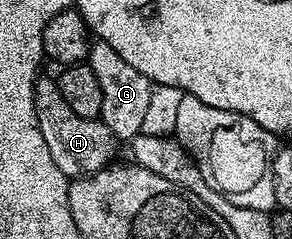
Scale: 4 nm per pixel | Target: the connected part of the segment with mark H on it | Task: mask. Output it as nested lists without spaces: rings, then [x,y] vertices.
[[[43,74],[35,81],[35,109],[37,110],[37,126],[41,126],[45,146],[49,146],[49,155],[53,157],[53,162],[57,162],[57,170],[61,170],[61,174],[65,174],[69,178],[92,176],[95,172],[100,172],[102,168],[108,167],[116,159],[117,141],[113,130],[109,130],[109,126],[105,126],[100,119],[80,118],[70,108],[69,102],[65,102],[65,97],[61,95],[58,79],[51,77],[50,80],[47,74]]]

